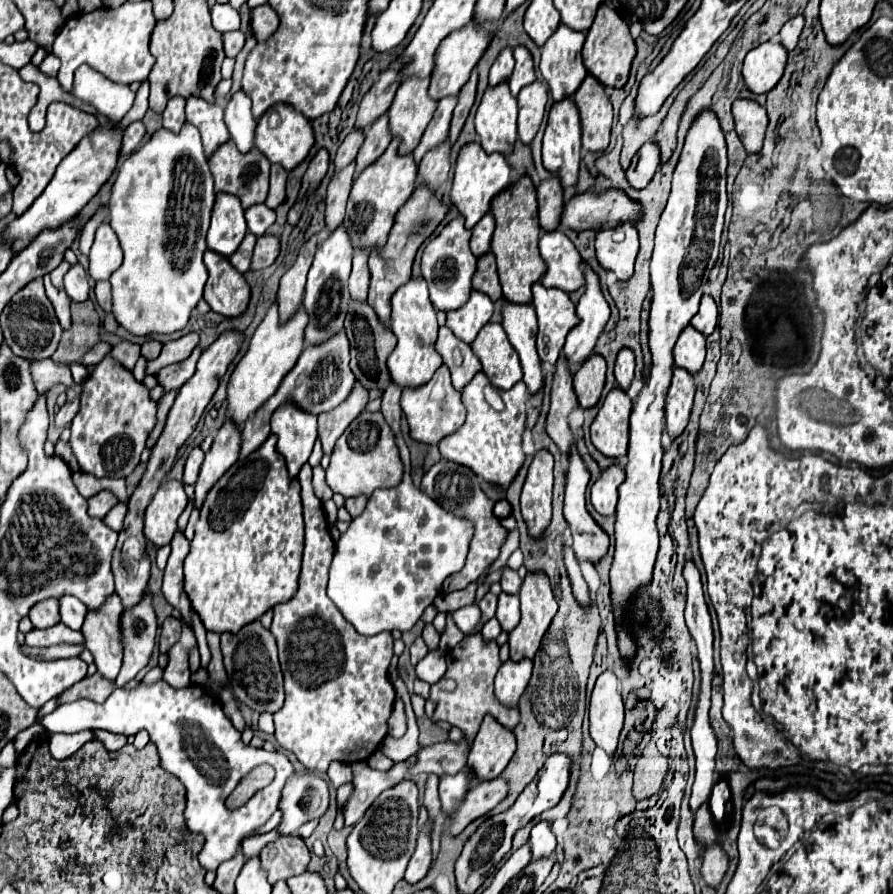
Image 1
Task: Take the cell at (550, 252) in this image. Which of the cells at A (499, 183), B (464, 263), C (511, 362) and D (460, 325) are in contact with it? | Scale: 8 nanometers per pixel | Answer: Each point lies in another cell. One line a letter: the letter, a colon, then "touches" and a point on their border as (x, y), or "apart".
A: apart
B: apart
C: apart
D: apart

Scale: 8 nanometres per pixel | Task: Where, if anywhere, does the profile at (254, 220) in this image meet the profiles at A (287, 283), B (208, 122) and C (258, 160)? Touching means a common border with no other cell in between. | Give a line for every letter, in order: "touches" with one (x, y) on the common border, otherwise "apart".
A: apart
B: apart
C: touches (254, 204)

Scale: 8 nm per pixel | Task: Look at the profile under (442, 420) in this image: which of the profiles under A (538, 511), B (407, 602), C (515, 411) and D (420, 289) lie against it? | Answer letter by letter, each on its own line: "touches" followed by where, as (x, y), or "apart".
A: apart
B: touches (400, 403)
C: touches (461, 424)
D: touches (425, 382)

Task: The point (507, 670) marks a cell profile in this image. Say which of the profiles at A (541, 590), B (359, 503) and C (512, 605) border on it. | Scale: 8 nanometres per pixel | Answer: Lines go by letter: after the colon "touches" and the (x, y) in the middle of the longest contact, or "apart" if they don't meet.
A: touches (520, 660)
B: apart
C: apart

